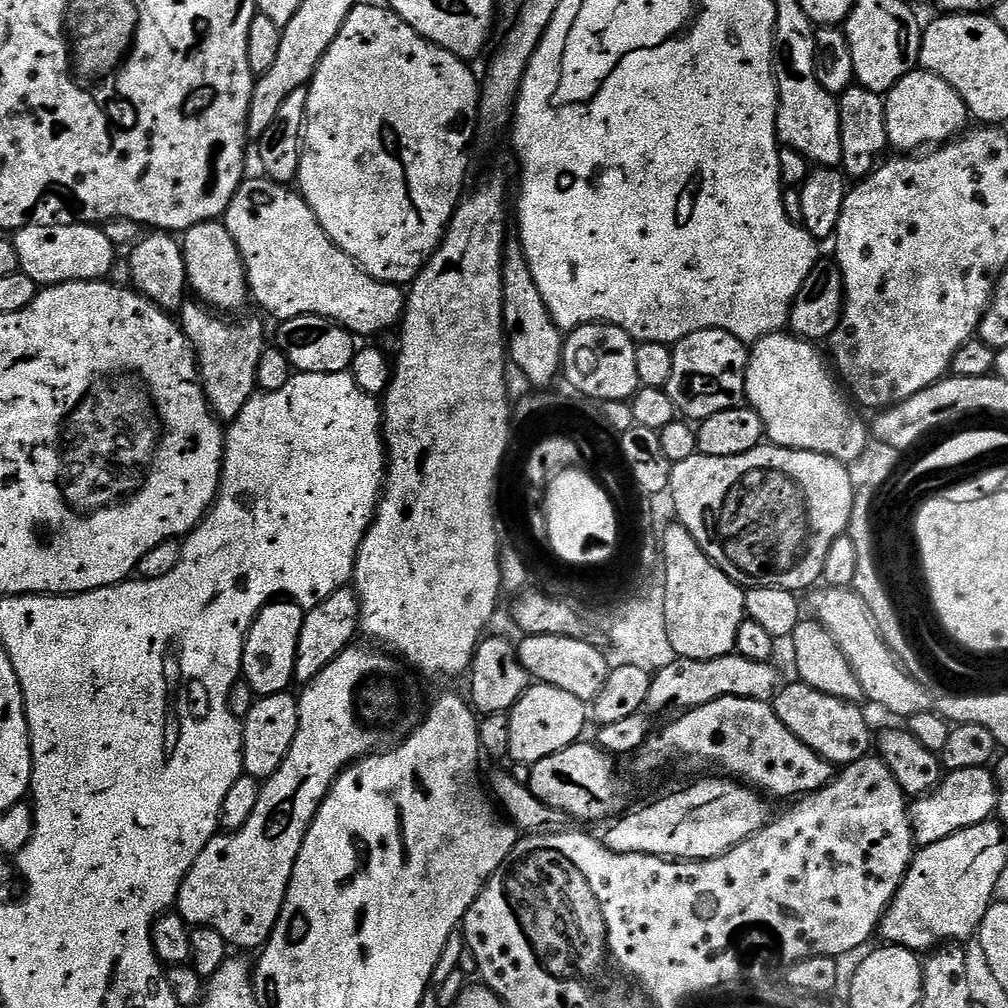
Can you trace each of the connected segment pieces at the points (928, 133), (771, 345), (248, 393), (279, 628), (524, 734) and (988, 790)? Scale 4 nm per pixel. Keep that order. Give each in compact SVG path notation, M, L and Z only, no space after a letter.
M923 70L907 72L886 93L884 109L889 145L893 149L896 147L895 151L900 154L912 154L929 146L951 142L969 127L967 124L968 120L970 121L970 113L963 98L933 72Z
M784 330L757 340L748 354L744 395L762 418L765 437L779 448L817 452L853 462L867 450L870 428L860 421L861 413L850 403L816 348L819 347L815 343Z
M192 298L185 299L178 309L178 323L196 353L196 362L200 365L200 382L204 385L208 404L221 422L238 418L238 414L242 414L242 406L246 406L246 402L256 395L258 362L266 347L262 321L232 319L236 318L217 314Z
M273 602L256 615L244 643L240 670L242 679L249 684L257 697L287 692L293 687L295 655L298 652L304 614L305 609L295 602Z
M533 683L516 705L510 709L510 750L508 756L517 764L533 765L558 750L577 743L584 732L584 723L589 723L590 712L585 701L558 690L558 686Z
M971 768L948 772L940 785L927 796L919 797L911 805L912 835L917 845L942 842L966 826L978 826L983 820L993 819L996 810L996 778L988 768Z

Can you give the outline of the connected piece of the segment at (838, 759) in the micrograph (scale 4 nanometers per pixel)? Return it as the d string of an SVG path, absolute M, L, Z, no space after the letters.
M799 682L786 684L777 691L771 706L778 714L782 726L786 726L794 738L810 746L814 754L829 760L834 766L852 764L869 755L874 744L874 732L868 729L868 720L859 712L861 709L857 705L830 698L830 694L822 694Z

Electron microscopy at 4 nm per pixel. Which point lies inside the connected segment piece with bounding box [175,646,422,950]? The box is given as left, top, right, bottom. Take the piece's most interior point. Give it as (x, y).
(361, 704)

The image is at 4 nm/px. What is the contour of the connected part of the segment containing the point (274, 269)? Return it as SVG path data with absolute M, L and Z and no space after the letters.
M267 178L245 179L234 194L222 223L230 230L244 259L248 275L248 291L276 322L293 320L299 316L321 316L348 329L353 337L379 337L401 323L406 296L397 285L384 284L351 260L322 230L318 218L310 210L299 191Z

